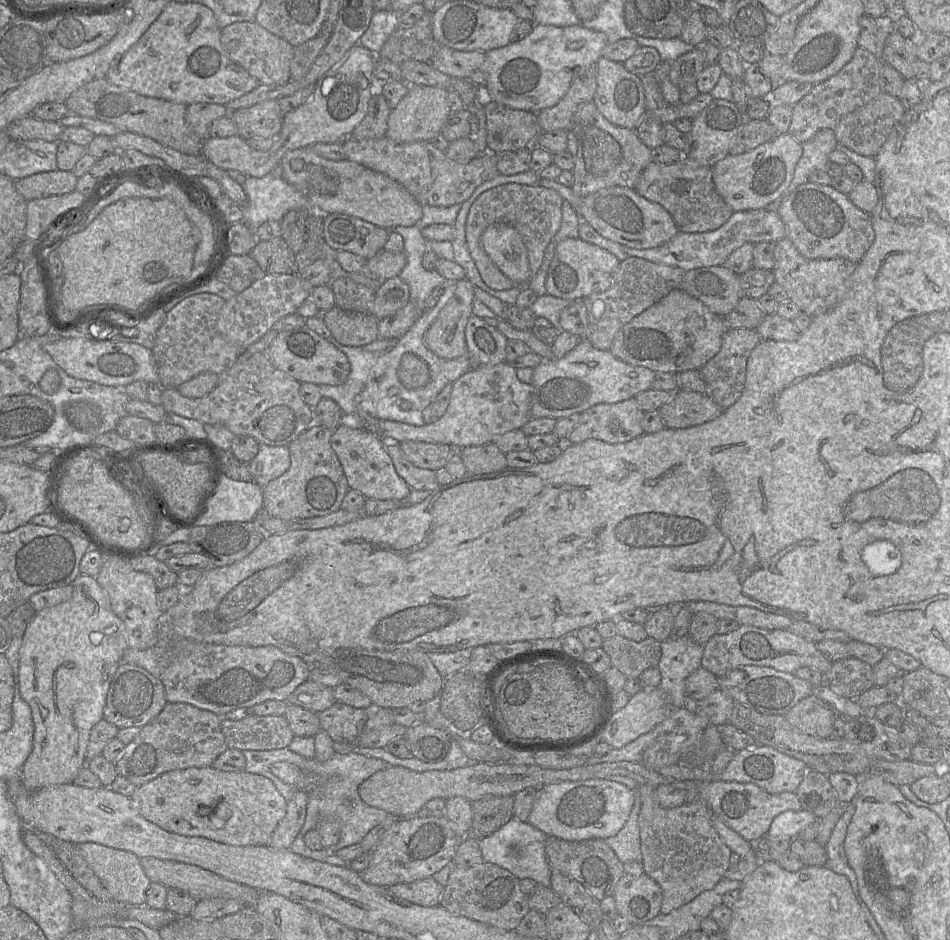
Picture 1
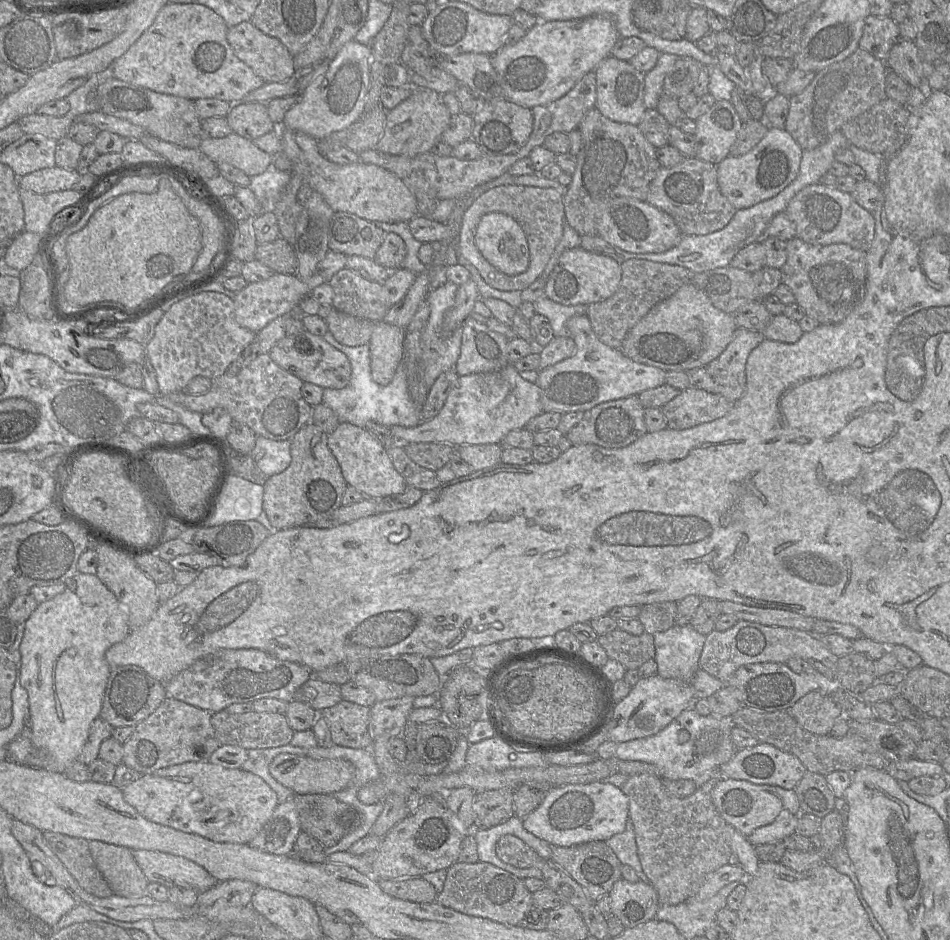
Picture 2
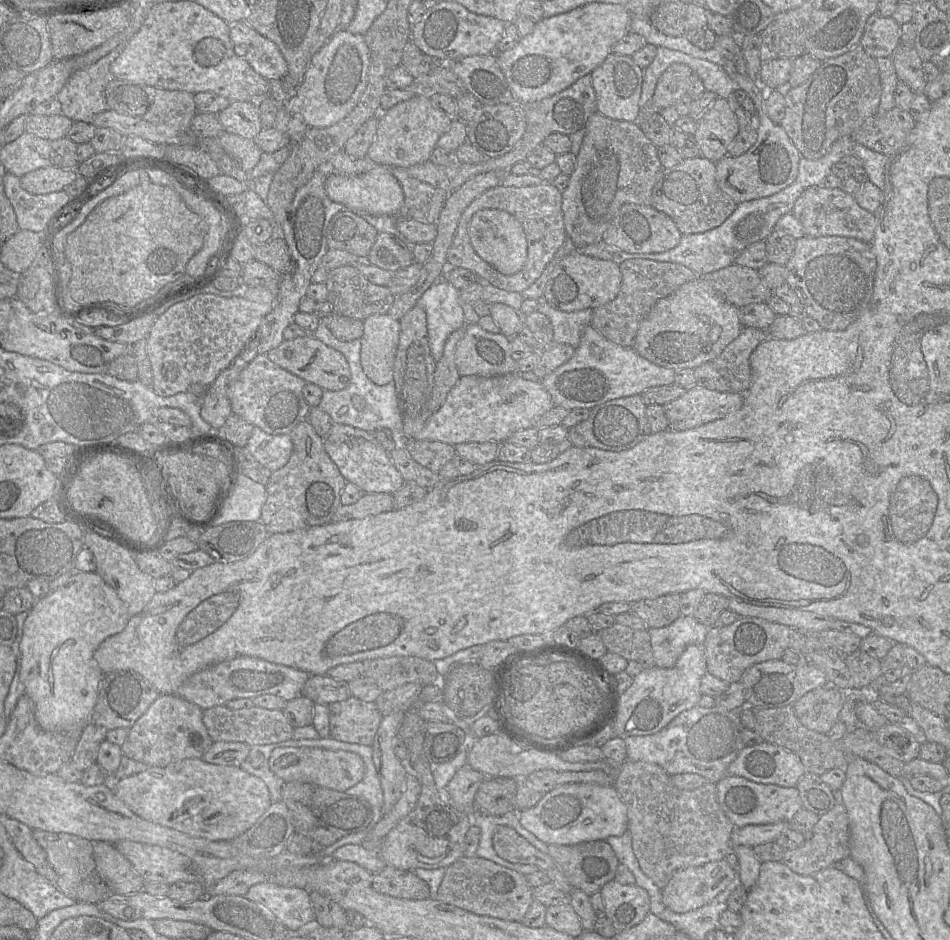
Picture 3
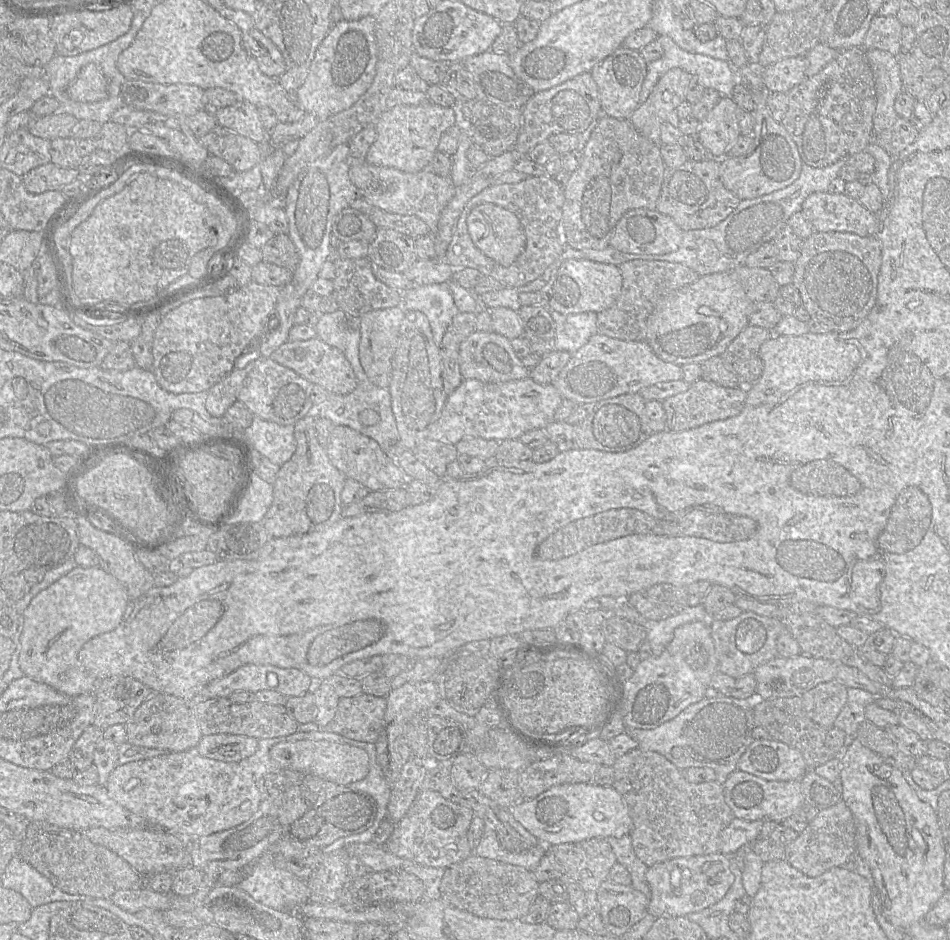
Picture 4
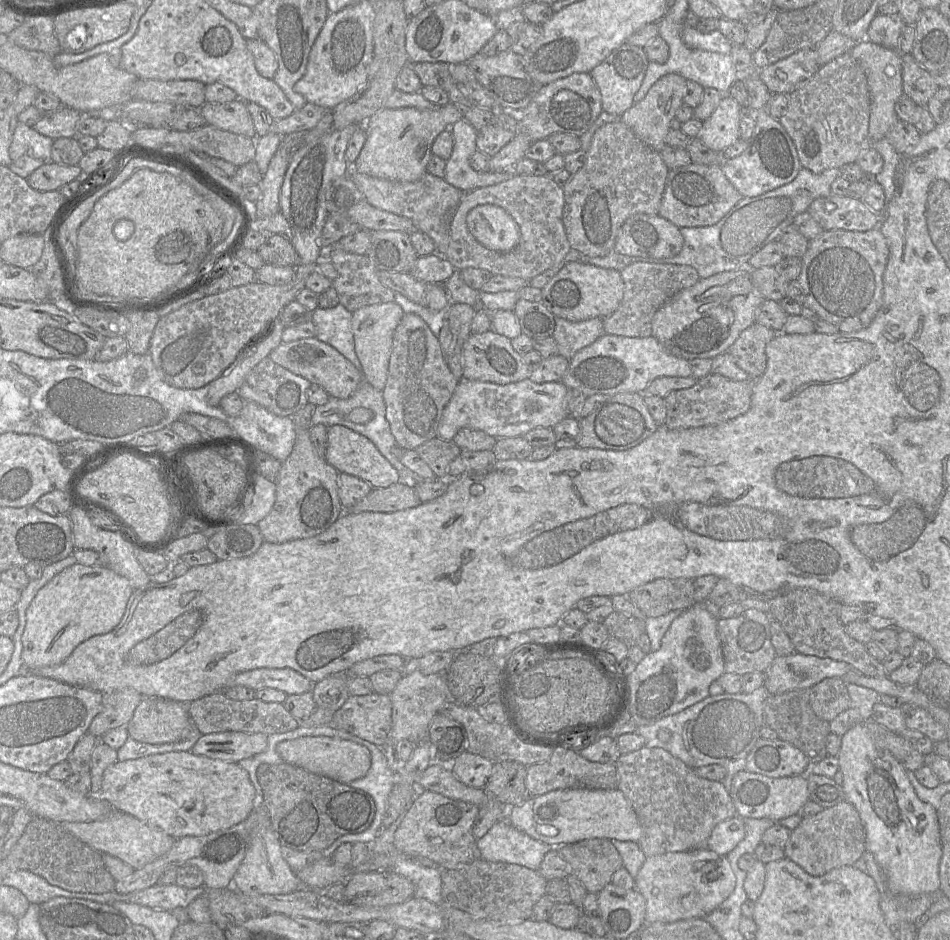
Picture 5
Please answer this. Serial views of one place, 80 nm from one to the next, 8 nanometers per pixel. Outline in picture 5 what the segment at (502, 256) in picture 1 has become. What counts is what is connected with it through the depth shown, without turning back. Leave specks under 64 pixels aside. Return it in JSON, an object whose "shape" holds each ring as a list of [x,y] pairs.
{"shape":[[[495,205],[472,209],[467,216],[467,227],[481,245],[496,252],[512,250],[520,239],[515,220],[503,208]]]}

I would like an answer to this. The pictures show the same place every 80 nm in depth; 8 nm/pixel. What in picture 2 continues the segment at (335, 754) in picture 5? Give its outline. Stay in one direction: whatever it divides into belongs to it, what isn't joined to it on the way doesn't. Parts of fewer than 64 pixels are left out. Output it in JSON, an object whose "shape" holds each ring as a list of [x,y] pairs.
{"shape":[[[281,753],[269,765],[270,774],[294,794],[333,794],[347,787],[355,774],[354,765],[344,759],[316,760],[291,753]]]}

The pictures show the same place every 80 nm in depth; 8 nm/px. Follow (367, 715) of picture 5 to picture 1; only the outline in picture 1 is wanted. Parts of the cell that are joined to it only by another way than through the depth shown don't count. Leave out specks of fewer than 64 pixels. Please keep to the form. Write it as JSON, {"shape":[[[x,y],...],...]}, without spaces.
{"shape":[[[335,702],[317,714],[321,728],[334,742],[354,743],[367,720],[367,710]]]}

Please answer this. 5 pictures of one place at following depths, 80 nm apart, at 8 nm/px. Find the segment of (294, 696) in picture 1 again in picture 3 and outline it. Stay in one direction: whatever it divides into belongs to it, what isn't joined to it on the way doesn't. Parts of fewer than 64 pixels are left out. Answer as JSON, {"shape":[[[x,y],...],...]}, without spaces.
{"shape":[[[310,675],[302,688],[301,695],[316,704],[331,704],[348,699],[351,693],[346,681],[336,680],[327,675]]]}

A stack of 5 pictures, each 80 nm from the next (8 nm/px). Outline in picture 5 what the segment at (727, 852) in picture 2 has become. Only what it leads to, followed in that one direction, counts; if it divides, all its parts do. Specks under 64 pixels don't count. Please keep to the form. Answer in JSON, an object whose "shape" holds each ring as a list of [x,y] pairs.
{"shape":[[[642,747],[639,750],[621,754],[615,762],[618,772],[618,787],[635,810],[642,826],[638,845],[646,858],[667,852],[682,852],[706,849],[714,827],[737,815],[730,793],[720,781],[705,779],[662,748]]]}

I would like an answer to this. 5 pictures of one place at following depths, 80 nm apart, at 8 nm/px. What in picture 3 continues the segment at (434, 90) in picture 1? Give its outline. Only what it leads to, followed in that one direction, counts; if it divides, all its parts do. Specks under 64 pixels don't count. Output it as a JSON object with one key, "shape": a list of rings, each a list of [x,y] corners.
{"shape":[[[419,91],[411,99],[379,113],[376,136],[367,157],[385,166],[408,168],[421,164],[430,159],[439,138],[449,128],[452,120],[452,117],[432,104],[428,93]]]}

